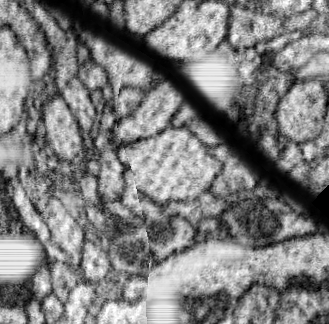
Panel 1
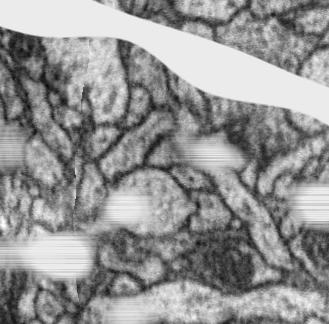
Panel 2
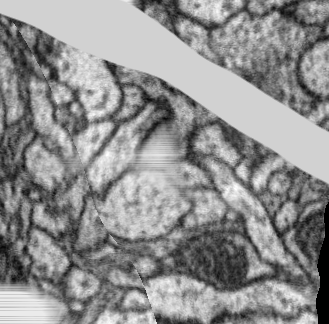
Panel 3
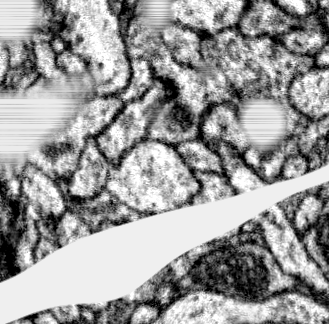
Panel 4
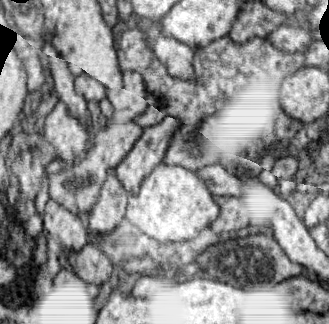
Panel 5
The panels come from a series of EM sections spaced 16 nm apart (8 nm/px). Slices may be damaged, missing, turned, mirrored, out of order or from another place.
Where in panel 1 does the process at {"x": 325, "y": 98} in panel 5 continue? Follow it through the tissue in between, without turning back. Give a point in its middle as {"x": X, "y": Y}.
{"x": 301, "y": 115}

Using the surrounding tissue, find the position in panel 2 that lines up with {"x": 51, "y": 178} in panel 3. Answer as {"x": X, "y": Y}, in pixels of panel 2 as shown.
{"x": 50, "y": 173}

